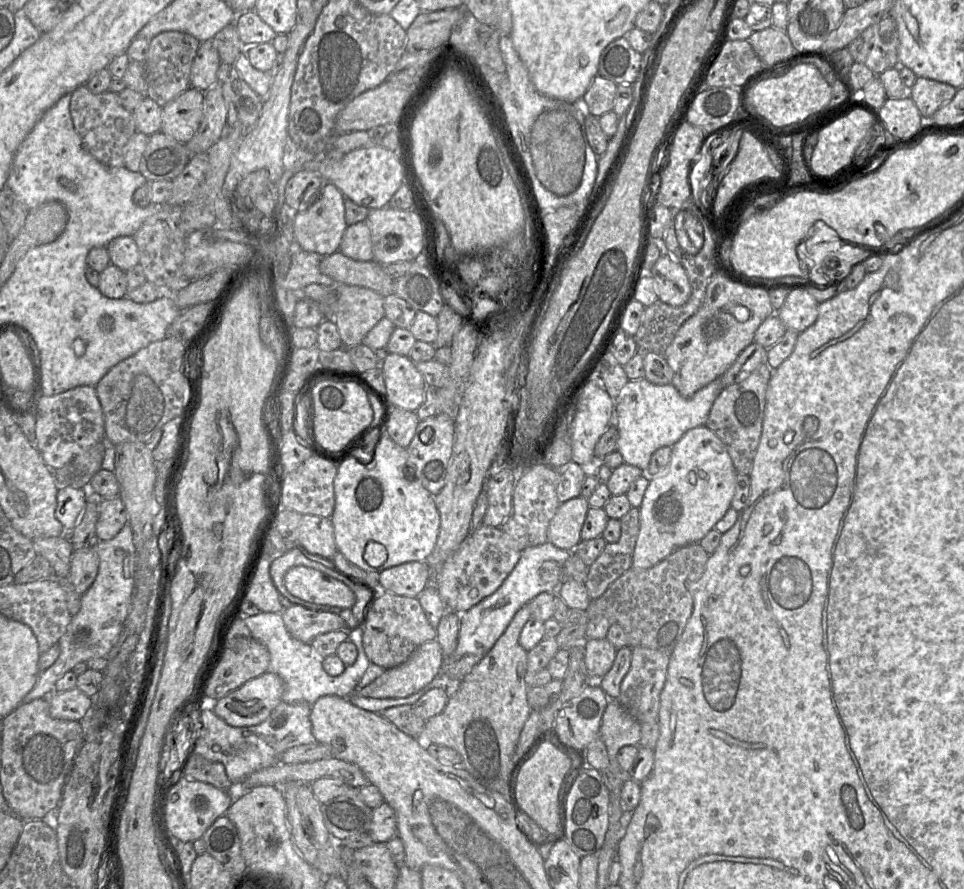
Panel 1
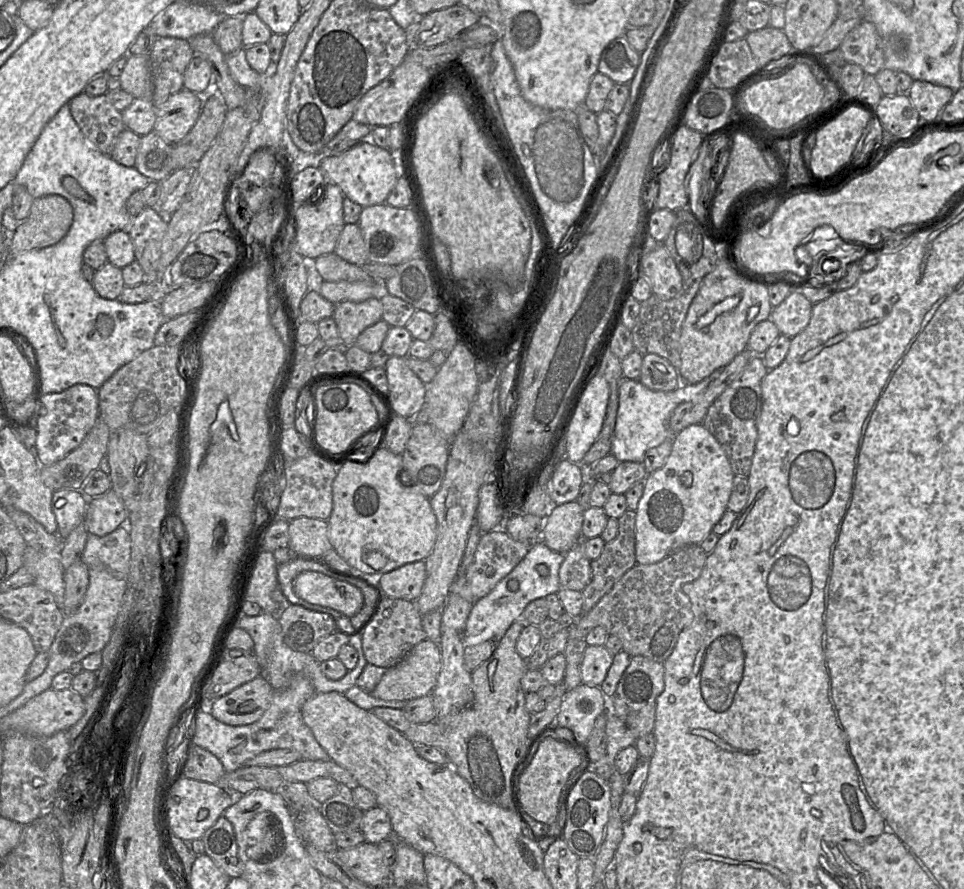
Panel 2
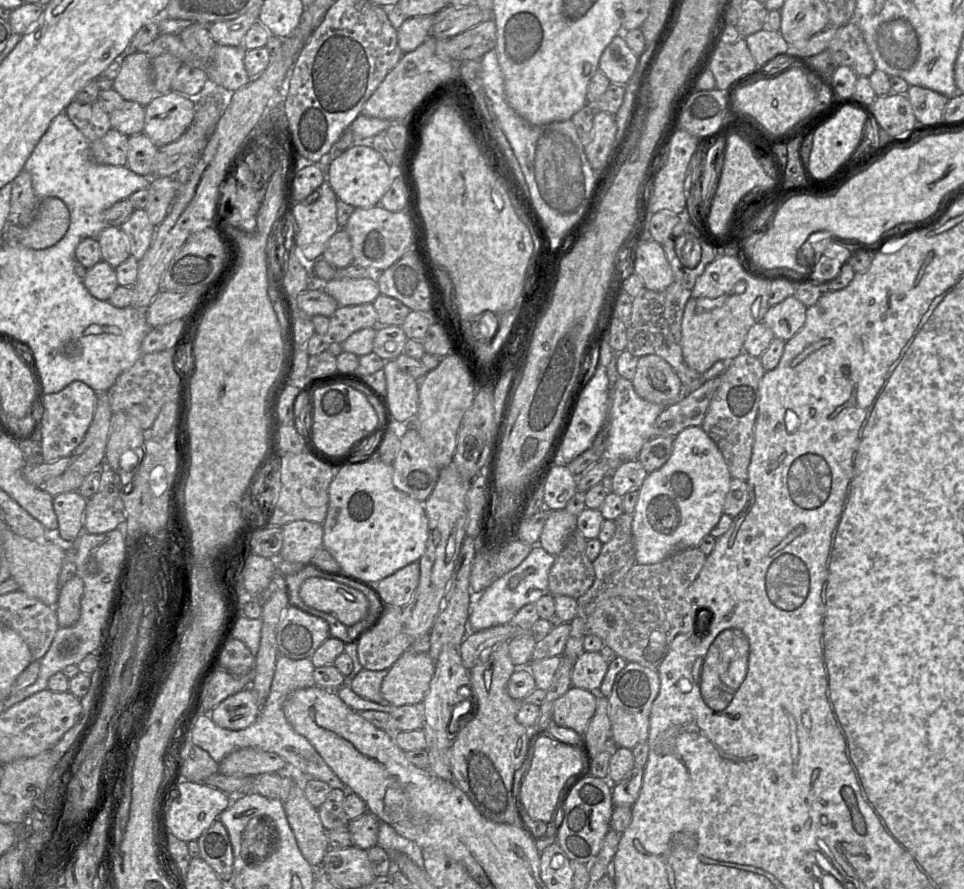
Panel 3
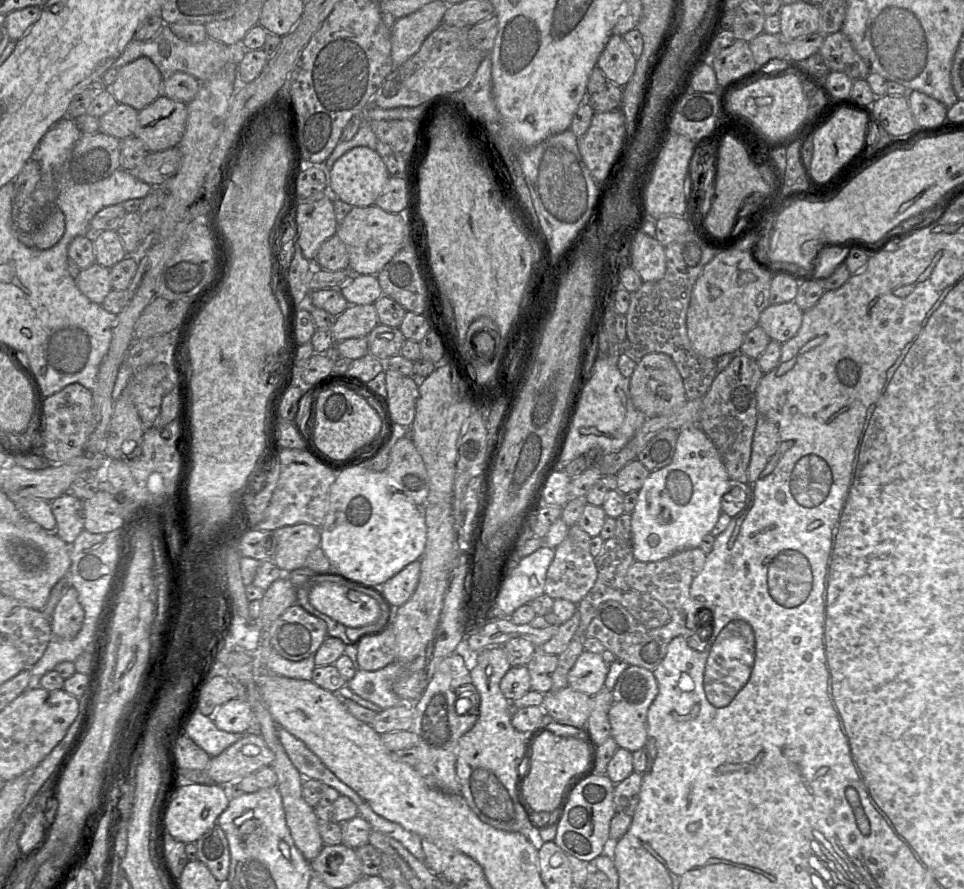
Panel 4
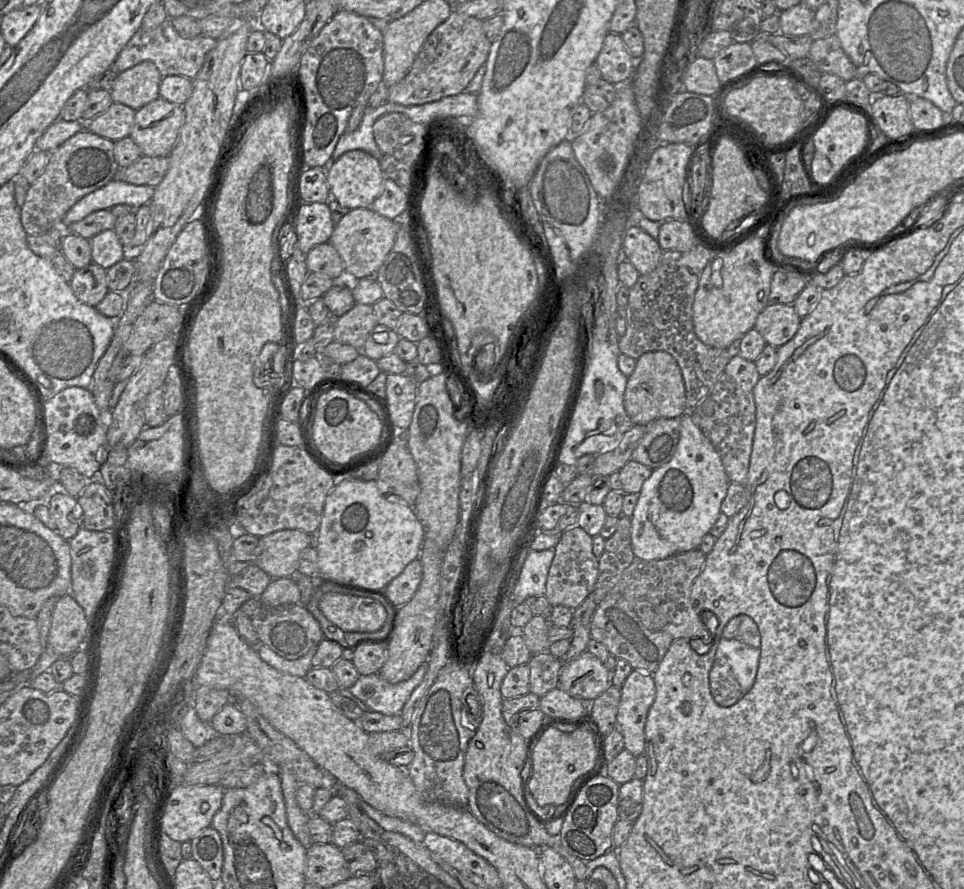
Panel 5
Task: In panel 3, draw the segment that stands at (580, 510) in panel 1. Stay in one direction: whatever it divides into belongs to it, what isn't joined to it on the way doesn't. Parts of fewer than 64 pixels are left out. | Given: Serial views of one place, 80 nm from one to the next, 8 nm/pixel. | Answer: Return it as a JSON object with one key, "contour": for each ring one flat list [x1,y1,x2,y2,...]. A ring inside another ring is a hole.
{"contour":[[566,509,553,510,545,522,538,545,549,554,557,556,575,530,577,530,577,516]]}

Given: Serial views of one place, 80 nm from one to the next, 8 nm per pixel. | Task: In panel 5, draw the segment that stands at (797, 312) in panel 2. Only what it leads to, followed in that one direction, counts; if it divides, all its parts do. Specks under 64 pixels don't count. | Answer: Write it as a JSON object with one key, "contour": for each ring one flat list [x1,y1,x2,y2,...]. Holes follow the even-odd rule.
{"contour":[[768,304,758,315,754,329,762,335,766,344,780,347,794,337,800,322,801,318,796,313,792,304]]}

